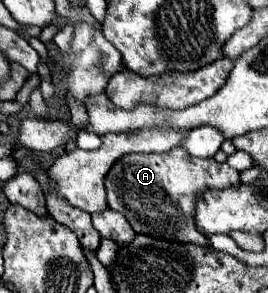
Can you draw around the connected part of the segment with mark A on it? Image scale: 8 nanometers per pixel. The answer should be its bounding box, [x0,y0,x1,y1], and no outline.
[105,149,239,245]

